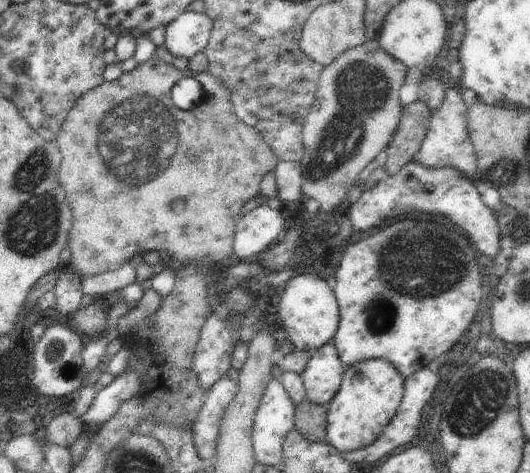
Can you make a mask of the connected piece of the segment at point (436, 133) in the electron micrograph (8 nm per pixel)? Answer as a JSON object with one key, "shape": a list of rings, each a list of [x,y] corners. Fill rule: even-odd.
{"shape":[[[449,86],[444,101],[436,111],[433,111],[424,141],[412,161],[432,169],[454,168],[460,171],[461,175],[464,174],[472,181],[476,181],[476,150],[468,135],[468,118],[468,105],[464,102],[459,88]]]}

